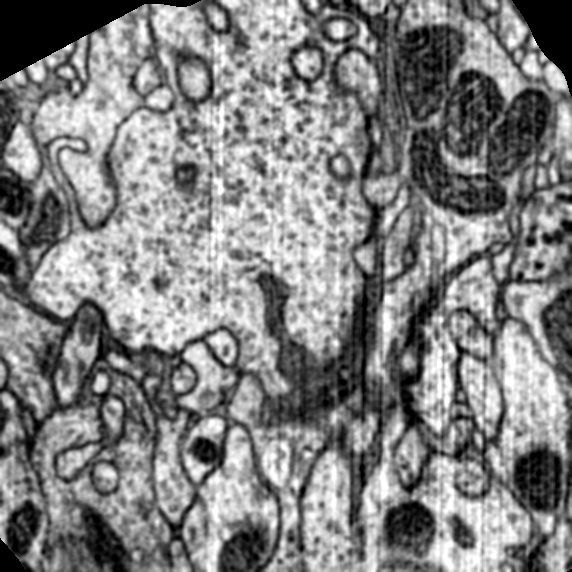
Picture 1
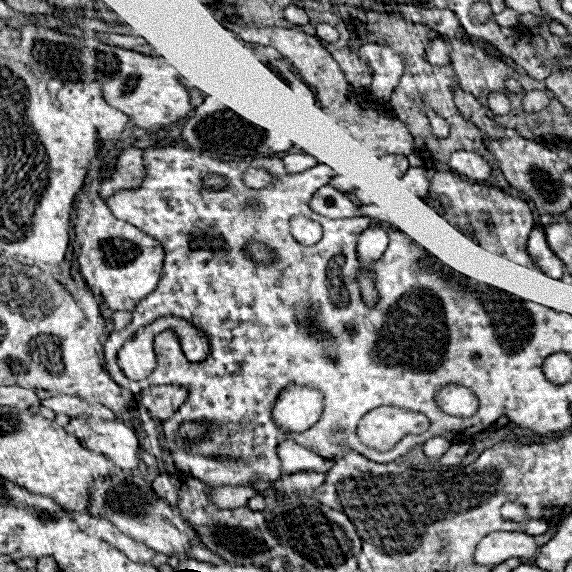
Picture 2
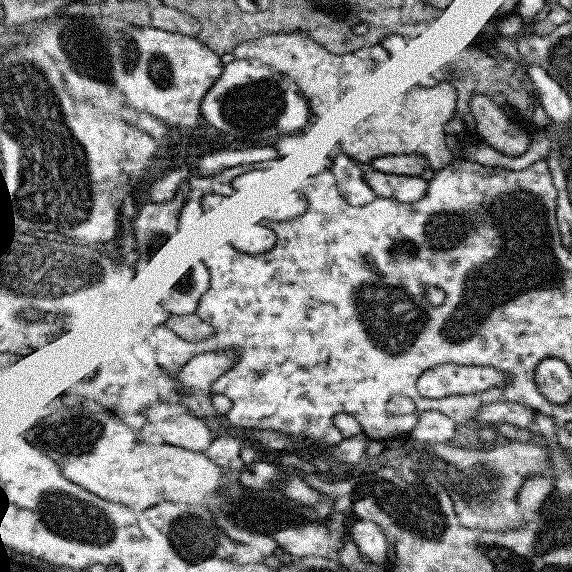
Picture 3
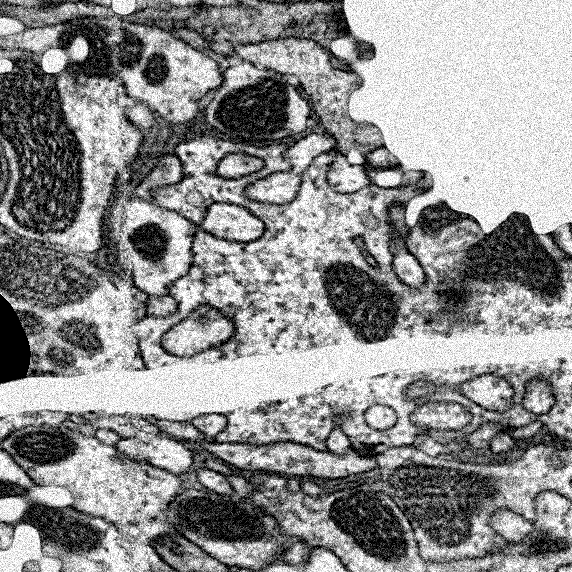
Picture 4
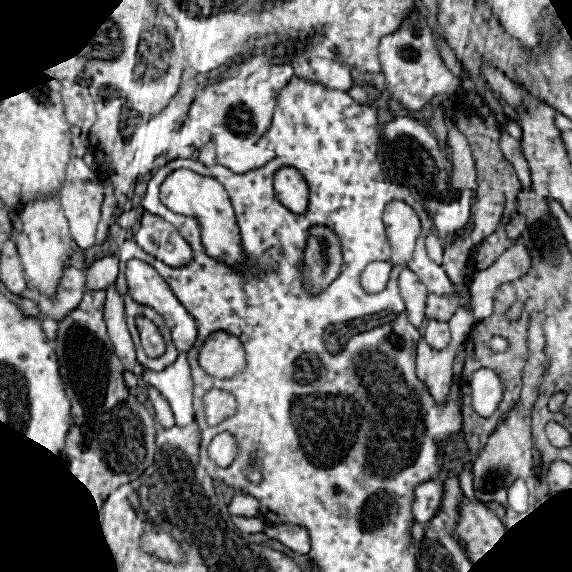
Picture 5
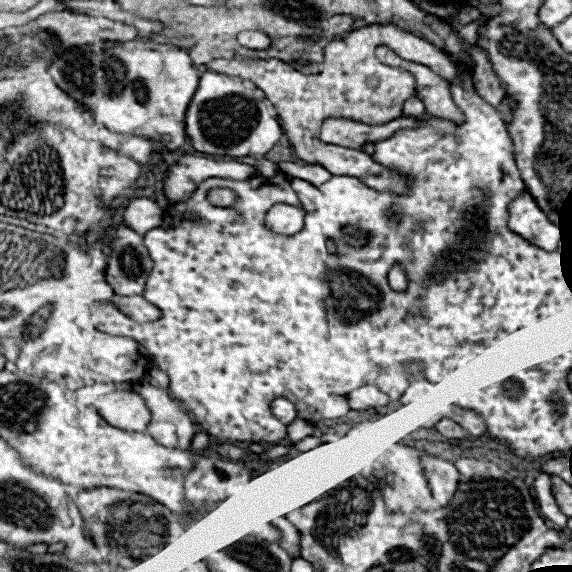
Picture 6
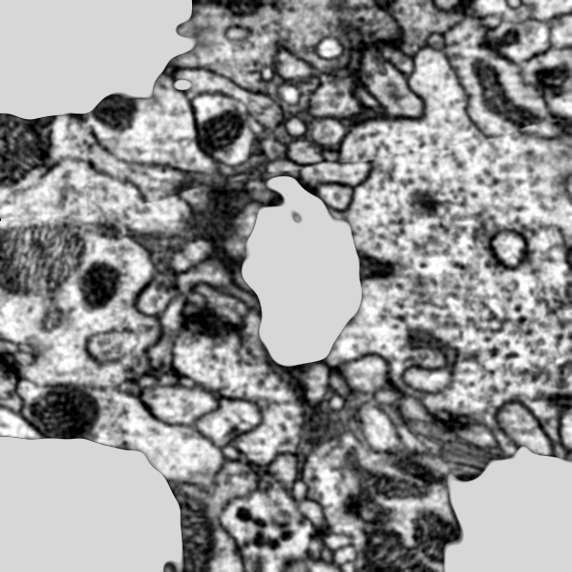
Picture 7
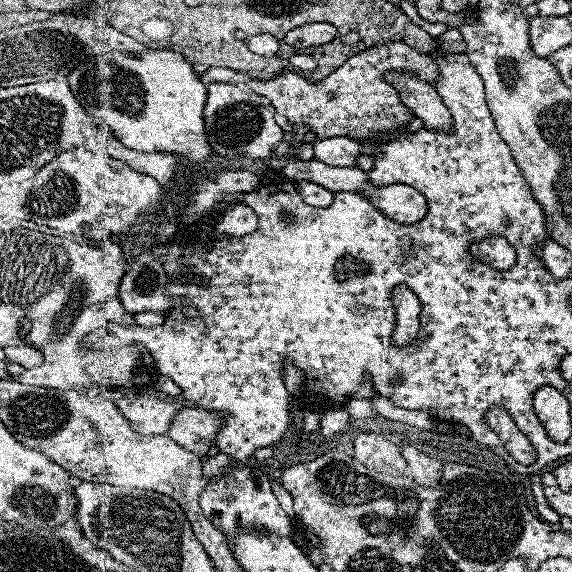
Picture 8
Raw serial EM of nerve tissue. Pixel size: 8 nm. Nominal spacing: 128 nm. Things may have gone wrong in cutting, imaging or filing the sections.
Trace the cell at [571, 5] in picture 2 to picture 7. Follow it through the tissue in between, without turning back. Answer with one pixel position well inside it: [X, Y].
[520, 42]

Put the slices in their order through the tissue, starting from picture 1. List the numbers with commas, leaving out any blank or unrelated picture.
1, 7, 8, 6, 3, 4, 2, 5

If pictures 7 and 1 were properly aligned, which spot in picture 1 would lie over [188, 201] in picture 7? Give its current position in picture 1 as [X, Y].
[299, 479]

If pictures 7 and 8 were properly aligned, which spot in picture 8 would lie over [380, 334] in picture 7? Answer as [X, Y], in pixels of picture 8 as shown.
[363, 336]

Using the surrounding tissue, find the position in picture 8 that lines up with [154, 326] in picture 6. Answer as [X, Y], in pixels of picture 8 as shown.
[167, 339]

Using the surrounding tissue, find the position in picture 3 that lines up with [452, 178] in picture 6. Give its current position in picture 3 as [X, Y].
[498, 199]

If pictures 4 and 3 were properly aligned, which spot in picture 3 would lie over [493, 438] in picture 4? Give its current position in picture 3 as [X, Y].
[512, 429]

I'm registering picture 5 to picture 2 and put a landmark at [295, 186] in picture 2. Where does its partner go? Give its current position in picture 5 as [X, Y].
[406, 249]

